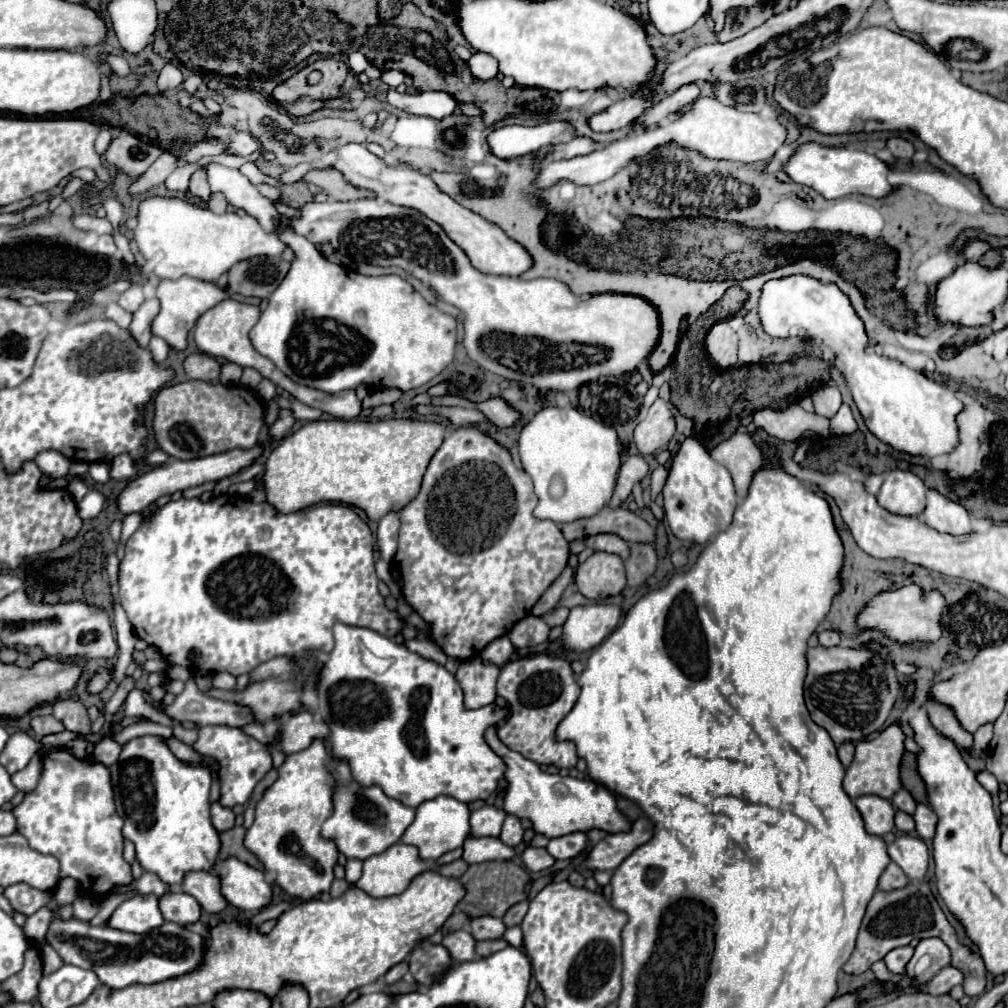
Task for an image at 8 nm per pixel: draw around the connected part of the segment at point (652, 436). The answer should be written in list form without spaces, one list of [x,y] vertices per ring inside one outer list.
[[[657,400],[647,418],[635,428],[635,444],[641,454],[653,454],[655,450],[667,448],[669,440],[675,434],[675,418],[665,400]]]

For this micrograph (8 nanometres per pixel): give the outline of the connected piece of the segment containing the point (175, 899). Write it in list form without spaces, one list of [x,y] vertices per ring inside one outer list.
[[[169,890],[159,898],[159,910],[167,922],[175,924],[191,924],[201,916],[201,906],[193,896],[187,896],[179,890]]]

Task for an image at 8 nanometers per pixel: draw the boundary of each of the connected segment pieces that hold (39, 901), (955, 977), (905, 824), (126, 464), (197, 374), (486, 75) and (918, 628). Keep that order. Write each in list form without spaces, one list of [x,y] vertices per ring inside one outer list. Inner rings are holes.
[[[29,884],[7,886],[3,896],[11,902],[15,912],[21,912],[21,914],[27,914],[27,916],[35,914],[39,908],[47,906],[49,900],[53,900],[53,892],[41,892],[41,890],[31,888]]]
[[[947,966],[931,982],[923,984],[923,990],[929,994],[947,994],[957,984],[963,984],[963,972],[959,972],[955,966]]]
[[[897,812],[895,814],[895,826],[901,832],[907,832],[907,834],[915,832],[915,820],[911,820],[911,814],[907,814],[907,812]]]
[[[119,454],[111,460],[111,478],[115,480],[127,480],[127,478],[133,478],[135,476],[135,466],[133,466],[133,460],[129,454]]]
[[[203,352],[189,354],[183,362],[185,374],[191,380],[207,380],[207,382],[217,382],[219,380],[219,360],[213,356],[207,356]]]
[[[475,52],[469,60],[467,60],[467,66],[471,68],[471,74],[473,76],[479,76],[479,80],[491,80],[497,76],[497,60],[491,58],[489,54],[481,54],[481,52]]]
[[[905,586],[901,590],[895,592],[883,592],[877,594],[871,604],[865,608],[865,612],[857,618],[857,626],[861,630],[873,630],[879,628],[885,636],[897,640],[899,644],[911,644],[911,646],[921,646],[927,642],[933,642],[941,636],[941,628],[939,628],[939,616],[941,610],[945,608],[945,600],[939,592],[927,592],[923,594],[923,590],[919,586]]]

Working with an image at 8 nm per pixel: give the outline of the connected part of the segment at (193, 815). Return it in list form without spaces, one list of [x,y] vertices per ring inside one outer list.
[[[161,736],[133,738],[123,746],[119,760],[109,768],[113,776],[117,814],[123,818],[123,836],[135,844],[137,860],[143,870],[157,874],[165,884],[175,886],[183,882],[187,872],[211,870],[217,862],[221,840],[209,816],[209,788],[211,776],[207,768],[191,768],[177,760]]]

